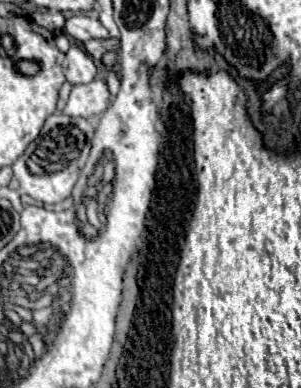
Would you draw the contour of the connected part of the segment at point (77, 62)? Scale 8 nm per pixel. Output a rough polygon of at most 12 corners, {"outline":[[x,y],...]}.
{"outline":[[71,46],[63,60],[67,82],[87,84],[95,78],[91,56]]}

